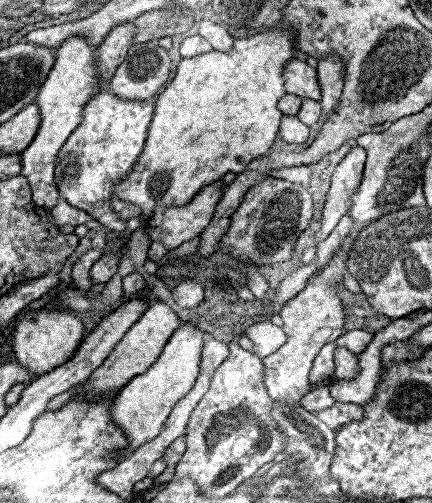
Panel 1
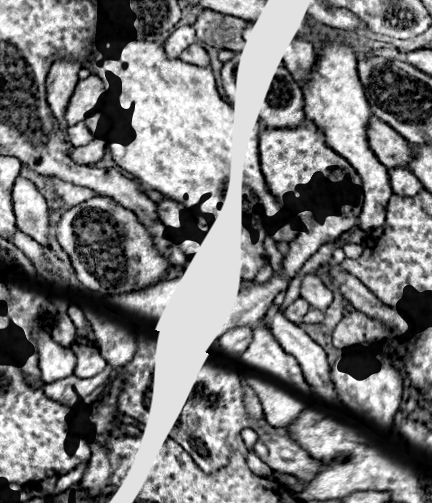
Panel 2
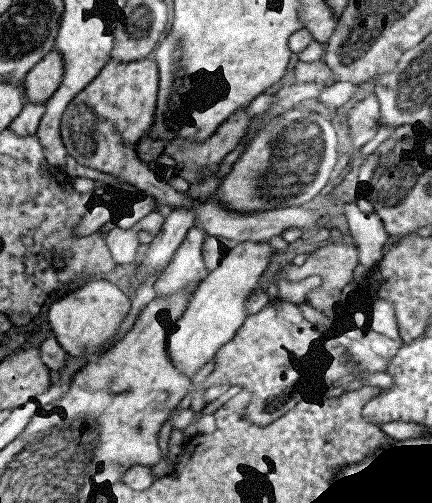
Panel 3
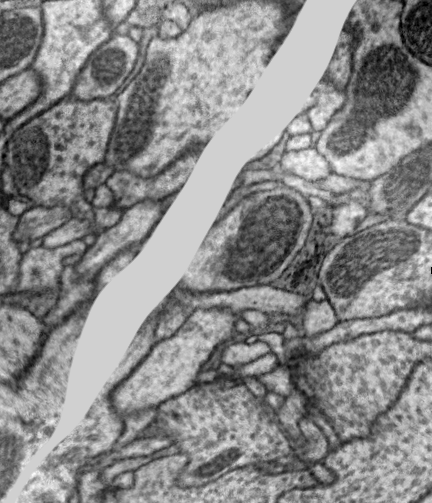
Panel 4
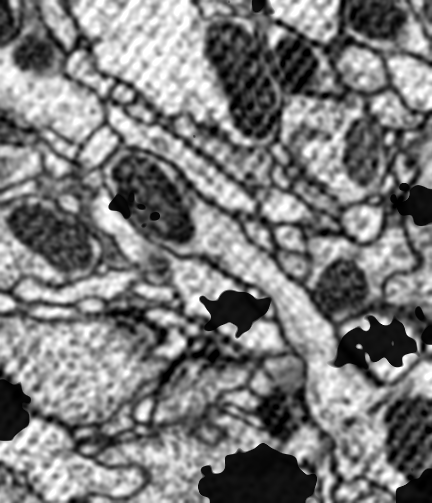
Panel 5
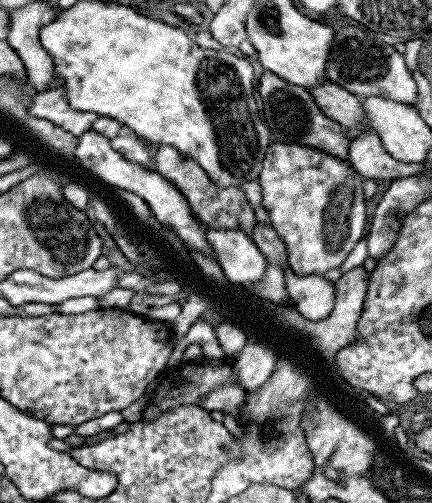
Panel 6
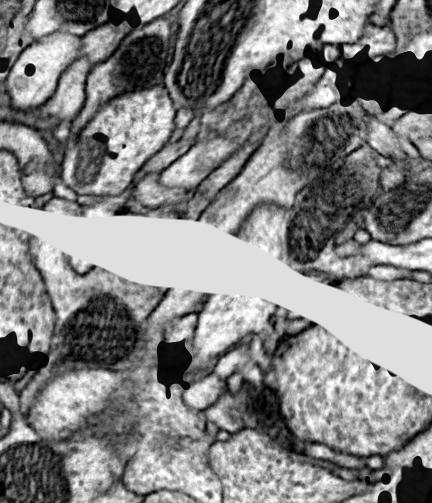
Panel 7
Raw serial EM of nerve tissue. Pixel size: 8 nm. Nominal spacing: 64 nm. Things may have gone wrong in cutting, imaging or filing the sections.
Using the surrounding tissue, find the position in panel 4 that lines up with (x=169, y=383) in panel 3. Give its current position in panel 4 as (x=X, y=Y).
(x=94, y=432)

